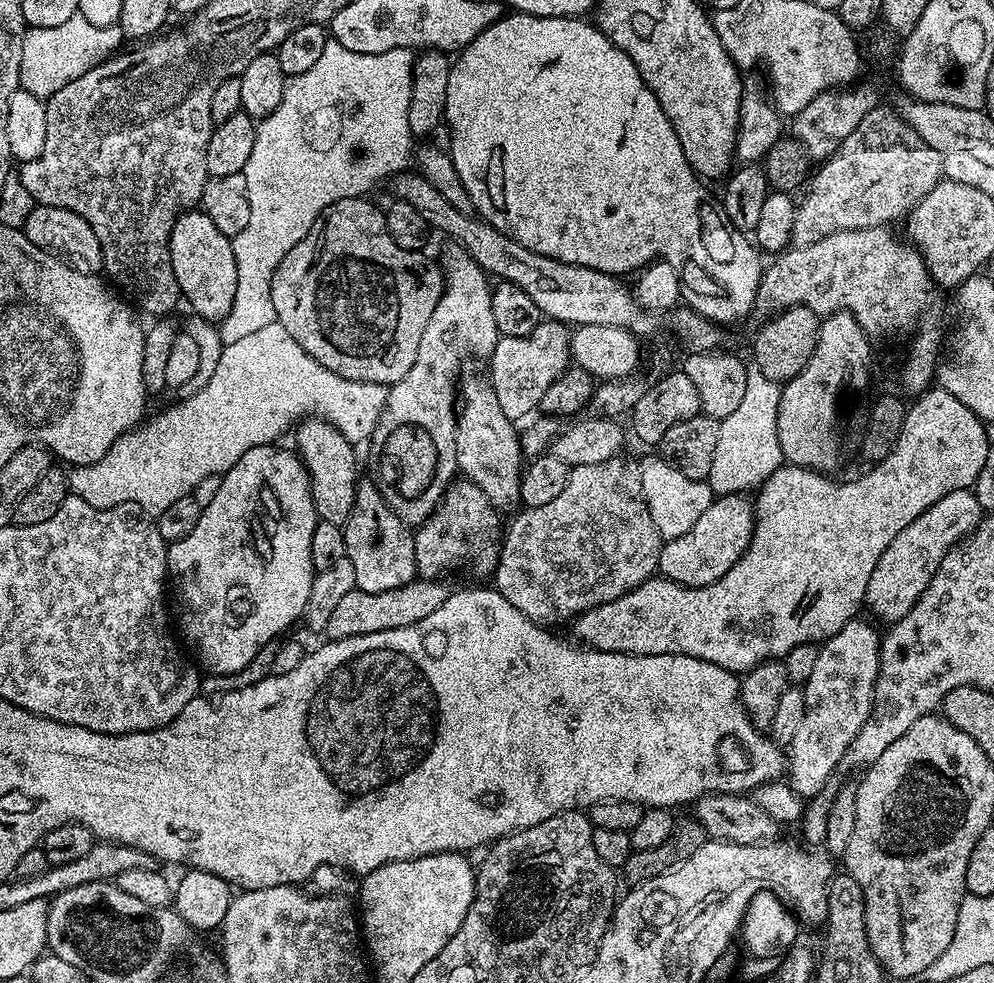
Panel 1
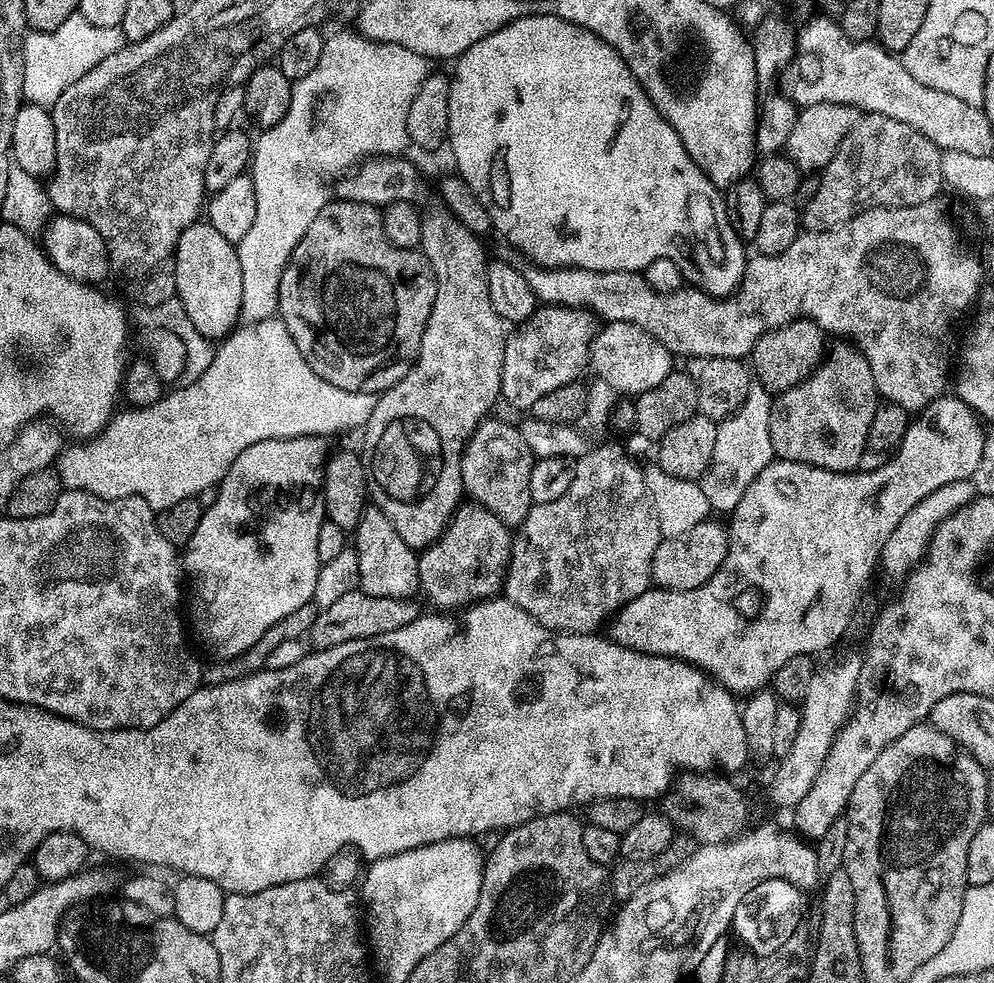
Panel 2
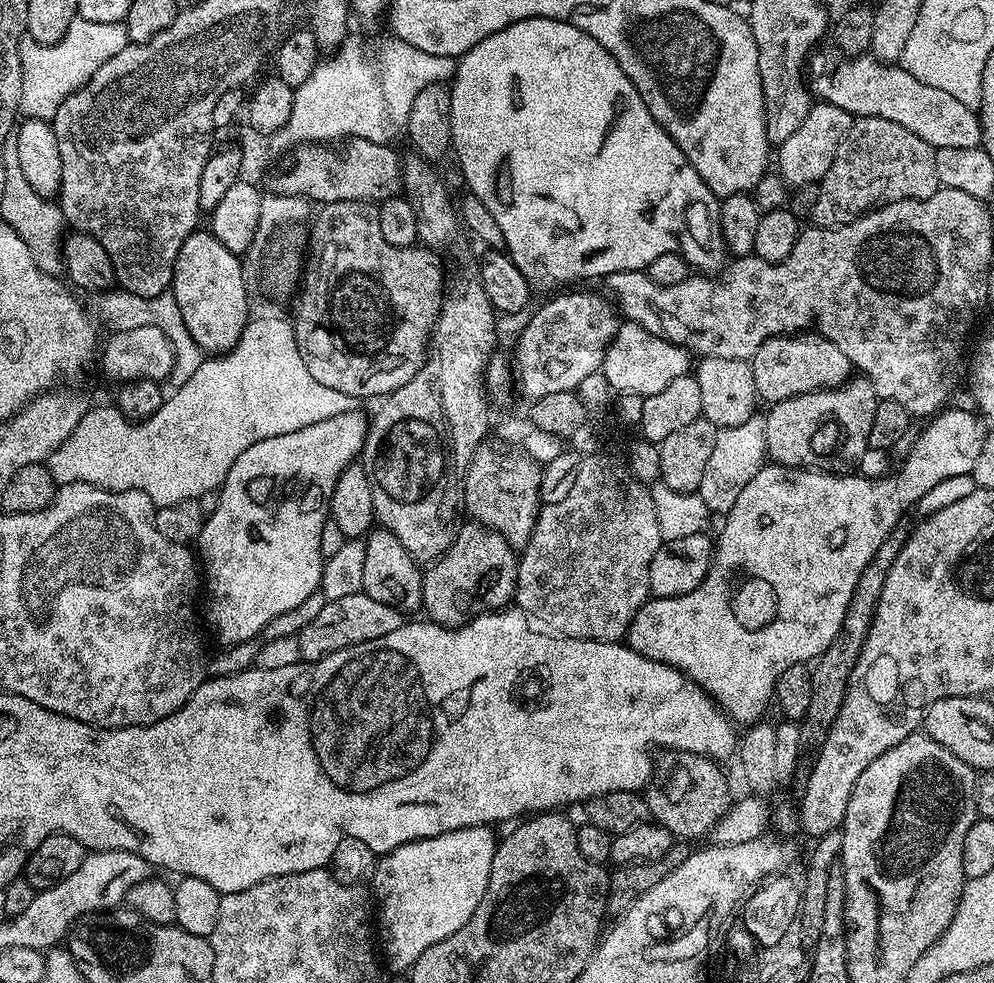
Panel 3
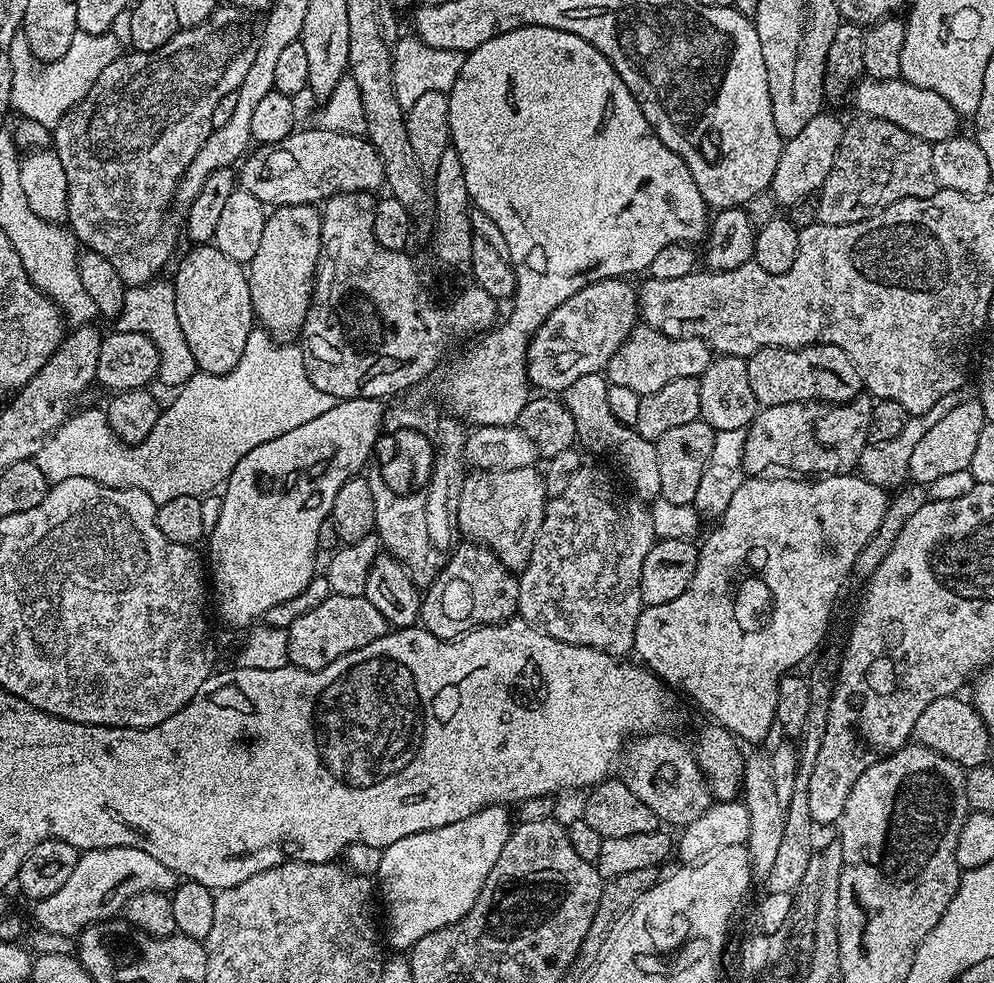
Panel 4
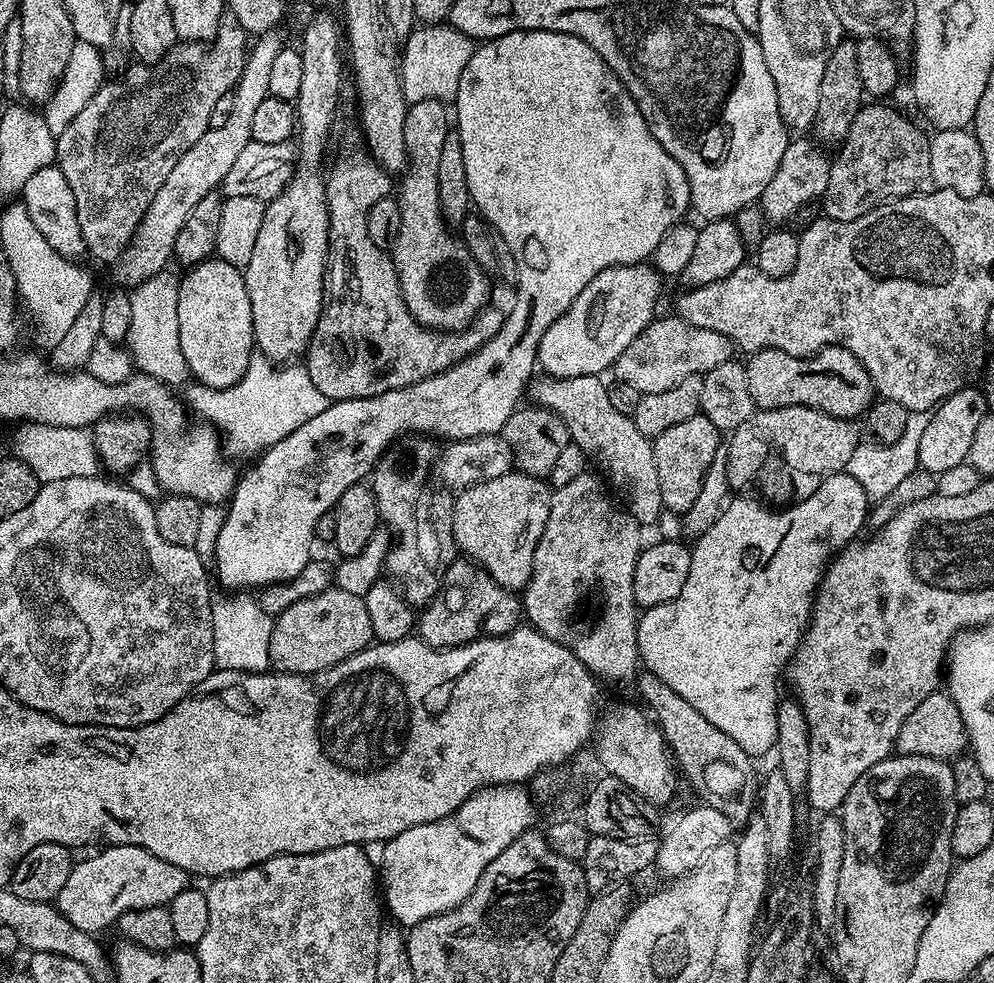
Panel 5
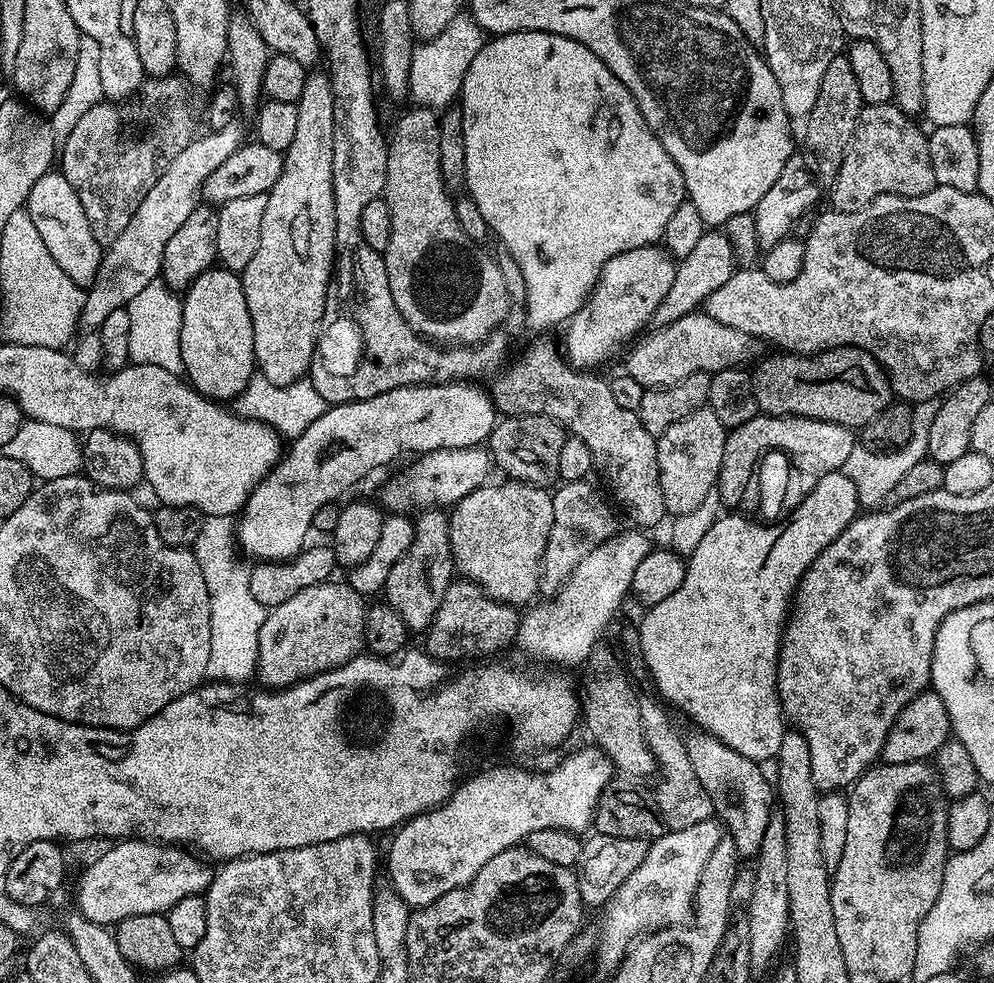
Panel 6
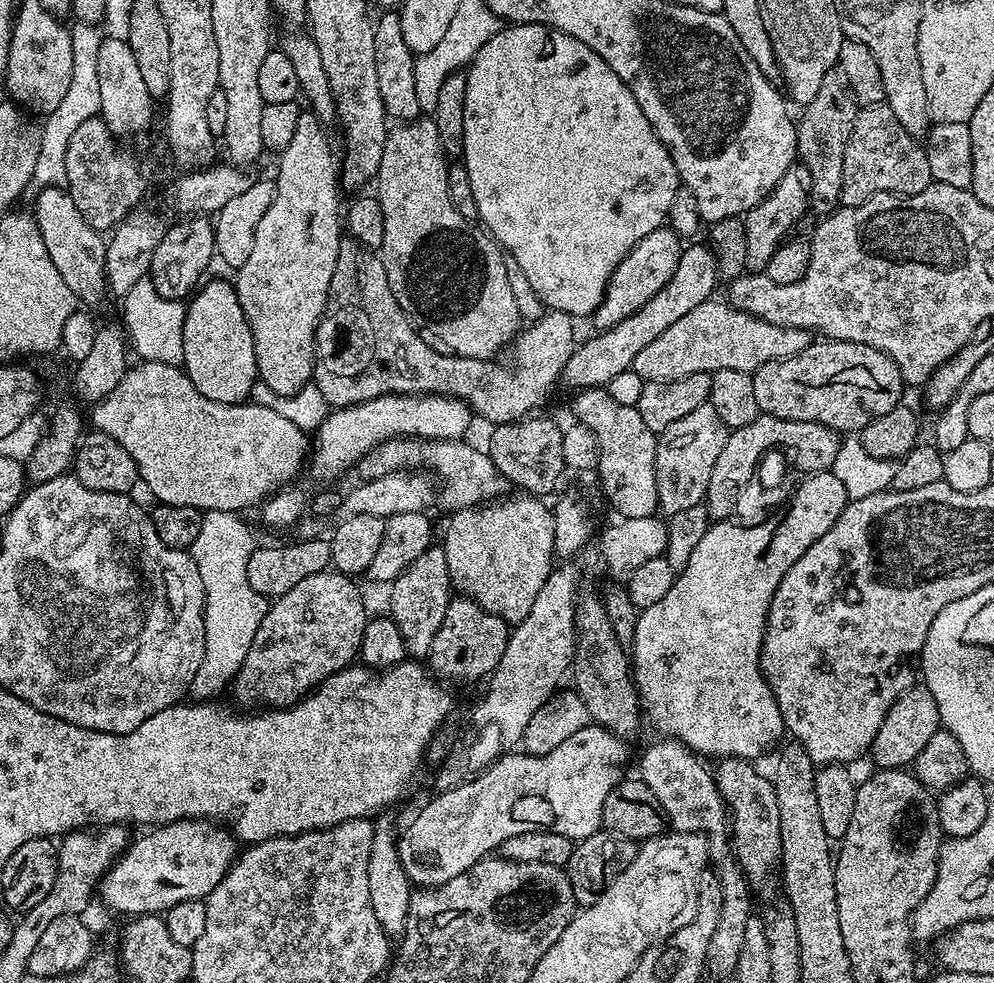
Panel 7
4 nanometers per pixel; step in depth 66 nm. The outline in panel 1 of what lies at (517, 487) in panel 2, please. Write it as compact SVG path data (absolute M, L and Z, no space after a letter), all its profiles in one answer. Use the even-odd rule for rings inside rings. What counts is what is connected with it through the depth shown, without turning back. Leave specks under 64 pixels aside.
M468 380L462 384L462 403L456 421L456 466L490 498L498 510L515 509L520 504L520 478L526 467L526 457L520 450L517 425L498 406L491 383Z

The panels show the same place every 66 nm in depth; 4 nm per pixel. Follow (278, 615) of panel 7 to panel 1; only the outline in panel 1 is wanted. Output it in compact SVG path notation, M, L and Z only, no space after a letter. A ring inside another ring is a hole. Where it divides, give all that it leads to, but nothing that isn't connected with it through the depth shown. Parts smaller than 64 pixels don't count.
M417 578L406 586L398 586L398 590L382 590L378 594L352 588L350 594L345 594L330 612L323 635L328 640L341 640L362 634L378 634L382 630L398 630L422 622L422 618L434 614L434 610L438 610L450 595L450 588L444 582L440 578Z

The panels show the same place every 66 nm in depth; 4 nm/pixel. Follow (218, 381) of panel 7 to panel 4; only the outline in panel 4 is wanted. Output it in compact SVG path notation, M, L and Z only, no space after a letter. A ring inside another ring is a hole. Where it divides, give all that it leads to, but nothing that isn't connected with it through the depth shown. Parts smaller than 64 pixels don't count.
M215 243L189 247L184 261L176 268L173 290L178 323L197 369L210 374L226 374L238 366L246 338L254 327L254 313L245 265L226 258Z

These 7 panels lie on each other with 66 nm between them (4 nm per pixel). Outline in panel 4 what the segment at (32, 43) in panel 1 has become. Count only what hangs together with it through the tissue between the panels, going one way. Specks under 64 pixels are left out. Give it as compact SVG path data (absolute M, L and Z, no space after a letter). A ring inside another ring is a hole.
M77 30L74 42L70 42L70 50L66 50L62 58L38 67L38 61L26 38L18 34L14 42L10 42L15 111L20 111L19 115L23 119L55 126L75 104L82 102L82 98L90 94L90 86L98 82L98 74L102 74L102 70L106 70L106 66L110 66L110 62L114 62L122 54L119 38L112 35L111 31L90 34Z

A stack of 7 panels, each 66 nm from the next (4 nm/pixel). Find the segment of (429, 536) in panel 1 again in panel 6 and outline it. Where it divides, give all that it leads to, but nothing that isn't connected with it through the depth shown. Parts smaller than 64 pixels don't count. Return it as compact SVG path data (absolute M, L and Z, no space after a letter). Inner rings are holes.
M467 578L453 579L452 585L446 590L442 598L442 606L438 606L438 614L434 614L432 624L428 627L426 651L429 656L445 662L460 662L463 656L476 656L472 658L488 658L491 652L500 652L503 648L512 648L516 631L520 625L521 613L511 604L504 604L495 600L490 594L484 592L482 585L475 580Z

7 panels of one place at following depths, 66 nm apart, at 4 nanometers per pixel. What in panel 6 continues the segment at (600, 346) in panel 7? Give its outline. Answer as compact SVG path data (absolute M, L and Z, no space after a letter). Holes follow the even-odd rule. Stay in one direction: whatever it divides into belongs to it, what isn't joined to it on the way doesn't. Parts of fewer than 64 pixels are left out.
M705 230L702 238L698 238L698 243L690 249L690 254L679 257L674 282L671 283L670 290L666 290L666 296L662 298L660 305L654 310L651 323L656 326L673 324L678 322L678 318L697 311L708 296L714 290L718 290L718 286L730 282L737 268L736 255L723 231Z

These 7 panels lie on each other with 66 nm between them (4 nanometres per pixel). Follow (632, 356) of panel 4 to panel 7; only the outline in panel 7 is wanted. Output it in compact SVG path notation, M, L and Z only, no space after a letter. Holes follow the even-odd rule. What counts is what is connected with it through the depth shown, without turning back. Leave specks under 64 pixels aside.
M713 298L702 302L702 306L694 306L690 314L678 318L674 326L658 334L634 358L631 371L637 372L645 382L686 378L686 374L713 373L723 368L753 373L758 366L798 354L813 343L813 333L807 328L783 328Z

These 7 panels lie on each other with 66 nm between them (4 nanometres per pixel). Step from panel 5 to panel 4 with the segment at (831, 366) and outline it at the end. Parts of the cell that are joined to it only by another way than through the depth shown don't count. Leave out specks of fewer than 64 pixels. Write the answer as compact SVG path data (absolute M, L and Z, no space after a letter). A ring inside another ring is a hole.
M811 344L805 348L763 348L747 357L750 386L757 405L769 408L790 402L821 400L823 404L846 404L861 395L860 375L838 346Z

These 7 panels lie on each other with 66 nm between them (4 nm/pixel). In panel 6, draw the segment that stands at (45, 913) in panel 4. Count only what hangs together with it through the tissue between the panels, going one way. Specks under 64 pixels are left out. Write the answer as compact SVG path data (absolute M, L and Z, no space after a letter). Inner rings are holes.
M124 838L113 844L116 845L106 849L76 884L79 915L90 922L115 926L126 918L134 918L134 914L167 914L181 898L207 893L214 872L199 855L150 840Z

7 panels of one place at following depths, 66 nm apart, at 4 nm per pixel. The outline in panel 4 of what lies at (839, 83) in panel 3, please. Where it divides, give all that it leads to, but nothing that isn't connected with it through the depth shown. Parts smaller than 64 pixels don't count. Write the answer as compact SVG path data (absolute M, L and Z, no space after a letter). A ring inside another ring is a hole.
M897 78L895 80L861 79L854 89L857 113L866 116L877 116L886 122L894 122L894 126L902 126L902 130L910 130L918 138L929 142L945 140L957 135L956 128L962 123L960 113L946 102L940 94L932 90L922 90L914 86L909 80Z

